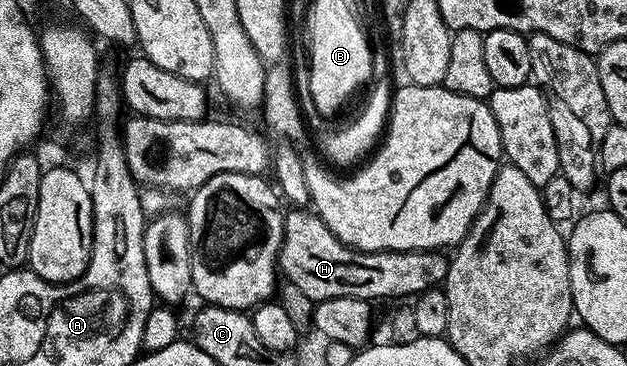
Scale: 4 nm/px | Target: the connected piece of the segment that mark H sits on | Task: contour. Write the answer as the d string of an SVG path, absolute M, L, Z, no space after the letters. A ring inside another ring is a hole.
M292 208L284 216L284 239L280 245L278 270L304 295L310 296L313 304L338 296L408 300L443 283L449 264L449 259L444 257L443 253L423 250L353 250L351 246L344 246L311 209Z

